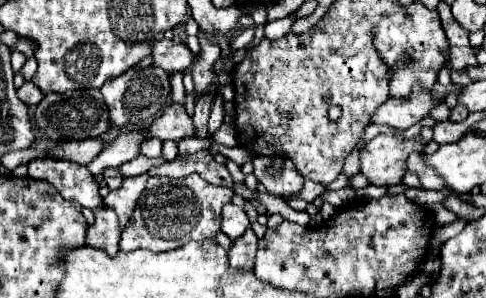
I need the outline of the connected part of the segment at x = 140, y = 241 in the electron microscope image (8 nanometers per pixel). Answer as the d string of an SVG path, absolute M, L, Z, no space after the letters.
M199 174L185 176L181 180L149 180L141 192L129 224L121 232L121 250L147 248L153 252L175 250L191 240L211 240L219 230L221 208L231 202L233 190L225 186L213 186Z

